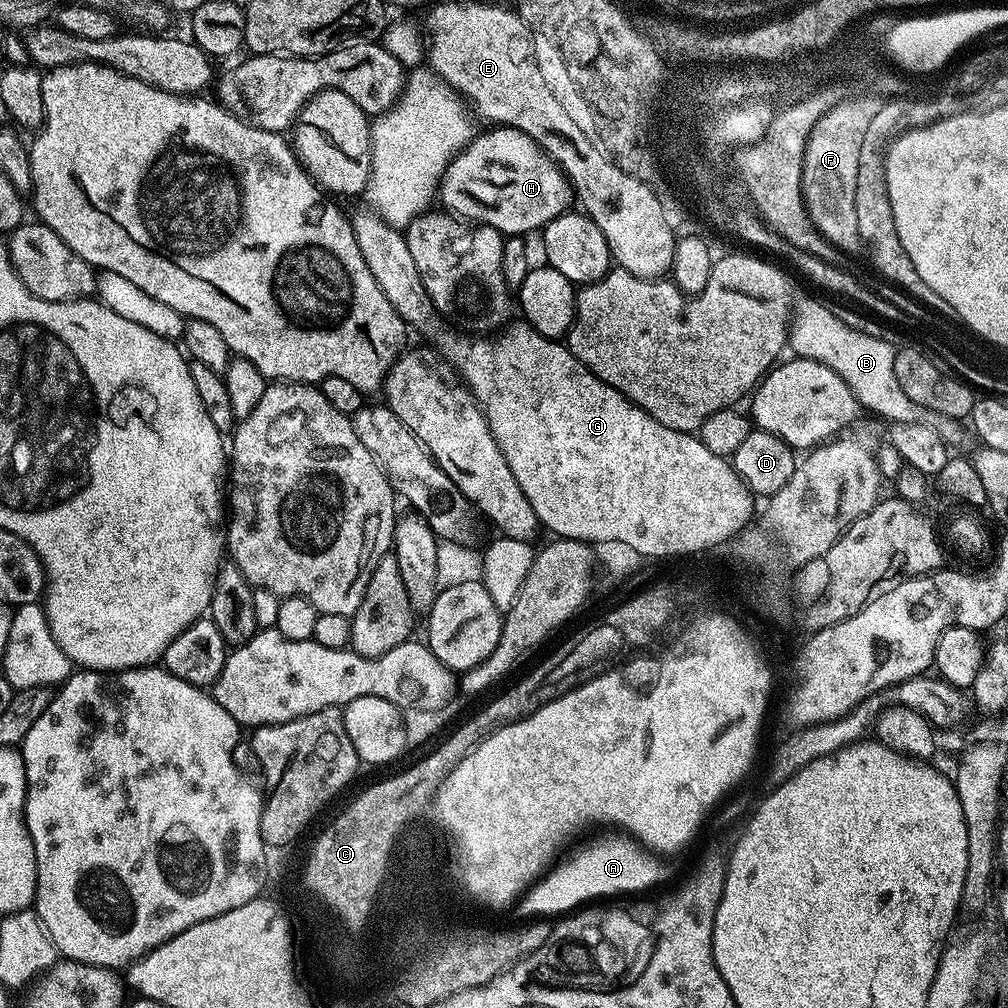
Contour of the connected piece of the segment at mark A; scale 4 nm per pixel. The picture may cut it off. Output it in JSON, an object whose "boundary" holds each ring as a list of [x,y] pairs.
{"boundary":[[[612,834],[610,838],[604,838],[594,842],[591,846],[580,849],[570,860],[561,861],[555,865],[546,875],[542,876],[535,884],[528,889],[517,903],[516,911],[524,917],[524,920],[537,920],[543,918],[556,918],[567,915],[588,903],[597,901],[596,898],[606,896],[618,896],[620,894],[634,894],[644,892],[652,887],[656,888],[666,883],[672,876],[669,868],[662,864],[653,853],[648,852],[641,845],[636,843],[629,836]]]}

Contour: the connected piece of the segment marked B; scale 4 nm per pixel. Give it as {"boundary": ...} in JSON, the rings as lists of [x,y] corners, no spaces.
{"boundary":[[[803,303],[798,307],[799,323],[789,329],[789,347],[797,357],[801,359],[811,359],[821,361],[824,365],[830,366],[836,373],[850,386],[852,393],[856,396],[861,407],[874,414],[882,416],[892,424],[896,423],[920,423],[929,424],[932,428],[940,430],[945,427],[946,421],[944,417],[939,416],[934,410],[926,410],[922,406],[918,406],[914,402],[910,402],[910,398],[906,398],[906,394],[902,394],[902,386],[898,386],[898,378],[894,375],[894,358],[898,351],[897,345],[890,342],[882,342],[881,339],[870,338],[866,334],[858,334],[846,326],[845,322],[839,322],[833,315],[826,313],[817,304]]]}

